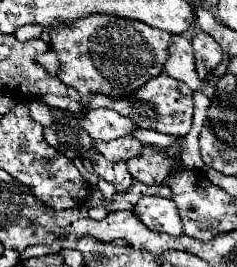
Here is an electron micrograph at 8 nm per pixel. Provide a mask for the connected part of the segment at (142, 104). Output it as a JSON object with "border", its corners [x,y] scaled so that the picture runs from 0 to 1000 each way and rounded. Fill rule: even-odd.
{"border":[[[675,273],[667,288],[624,296],[624,311],[608,326],[591,326],[565,356],[523,363],[523,371],[473,371],[473,363],[439,363],[430,348],[388,348],[388,363],[371,363],[371,408],[422,408],[422,401],[456,401],[456,408],[489,408],[498,423],[515,423],[523,438],[549,438],[557,453],[574,453],[582,476],[599,483],[641,483],[692,506],[785,506],[810,476],[810,333],[793,333],[793,318],[743,303],[734,288],[709,288],[700,273]]]}

